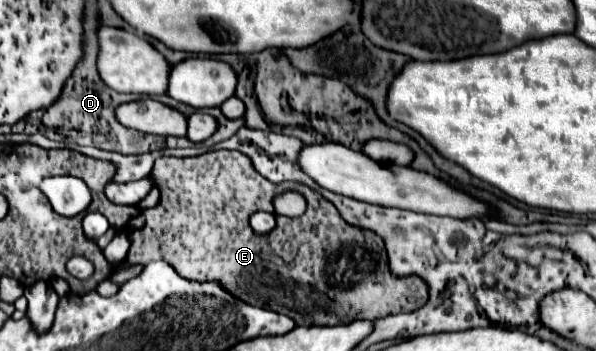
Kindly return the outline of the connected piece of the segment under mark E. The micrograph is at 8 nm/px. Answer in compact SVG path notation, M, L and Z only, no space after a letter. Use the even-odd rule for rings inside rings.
M209 151L199 157L159 157L153 167L153 179L161 189L161 201L153 209L143 209L139 217L127 223L131 247L129 263L145 265L153 259L165 259L181 277L211 281L217 279L235 297L271 309L295 319L297 325L339 325L339 321L381 319L395 313L407 313L423 307L429 299L427 283L415 275L393 275L389 271L385 243L371 229L347 225L335 205L323 199L313 189L299 183L271 183L261 177L251 159L239 151ZM297 191L307 201L307 211L301 217L277 215L277 227L271 233L255 235L249 227L249 215L259 209L273 209L275 195ZM371 249L375 249L375 265L371 265ZM339 265L343 265L343 281L339 281ZM339 289L343 289L343 309L339 309Z

